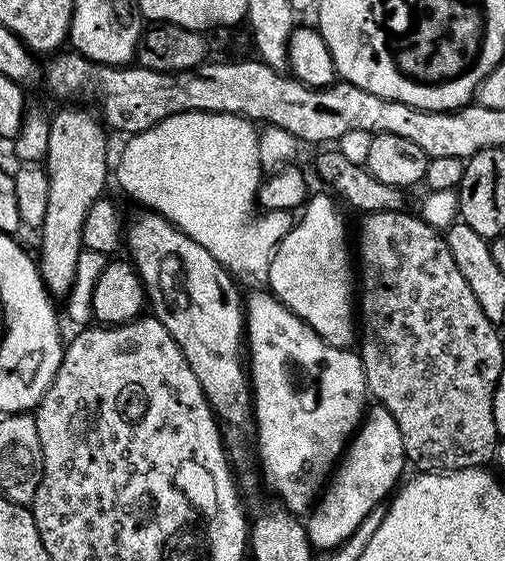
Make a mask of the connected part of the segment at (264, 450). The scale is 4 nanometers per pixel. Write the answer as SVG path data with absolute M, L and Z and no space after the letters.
M264 292L253 293L250 297L248 294L243 305L257 457L261 460L266 483L277 492L276 500L289 512L305 515L312 510L327 478L363 420L367 409L365 368L352 348L340 349L327 343L272 292Z

